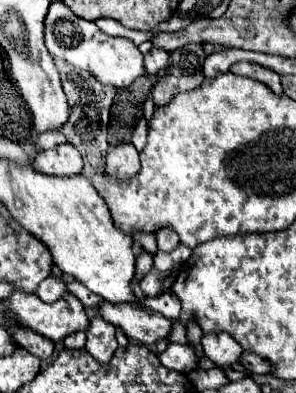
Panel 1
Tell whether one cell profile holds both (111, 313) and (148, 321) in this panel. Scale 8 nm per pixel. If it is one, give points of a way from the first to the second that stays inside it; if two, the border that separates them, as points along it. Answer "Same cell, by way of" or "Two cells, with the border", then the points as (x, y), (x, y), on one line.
Same cell, by way of (130, 319)

